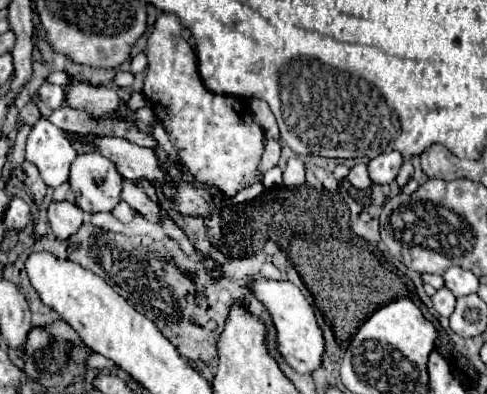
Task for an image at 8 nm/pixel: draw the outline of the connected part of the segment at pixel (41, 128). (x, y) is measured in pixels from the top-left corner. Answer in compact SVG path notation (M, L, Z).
M41 119L27 139L27 161L37 165L43 181L49 187L59 187L69 179L69 167L77 151L69 143L69 137L59 127Z

